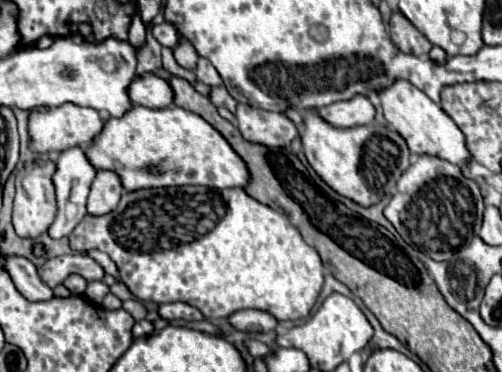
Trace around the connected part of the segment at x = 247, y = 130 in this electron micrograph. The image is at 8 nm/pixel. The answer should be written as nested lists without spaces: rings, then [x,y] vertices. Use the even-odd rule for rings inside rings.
[[[239,103],[235,117],[241,135],[247,141],[265,147],[289,147],[291,141],[299,135],[297,127],[285,113],[263,111]]]

